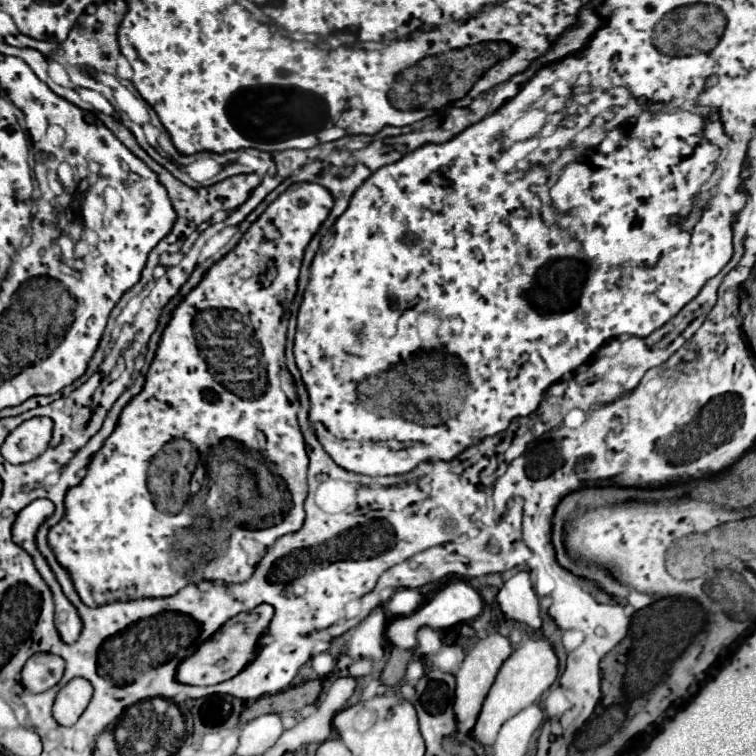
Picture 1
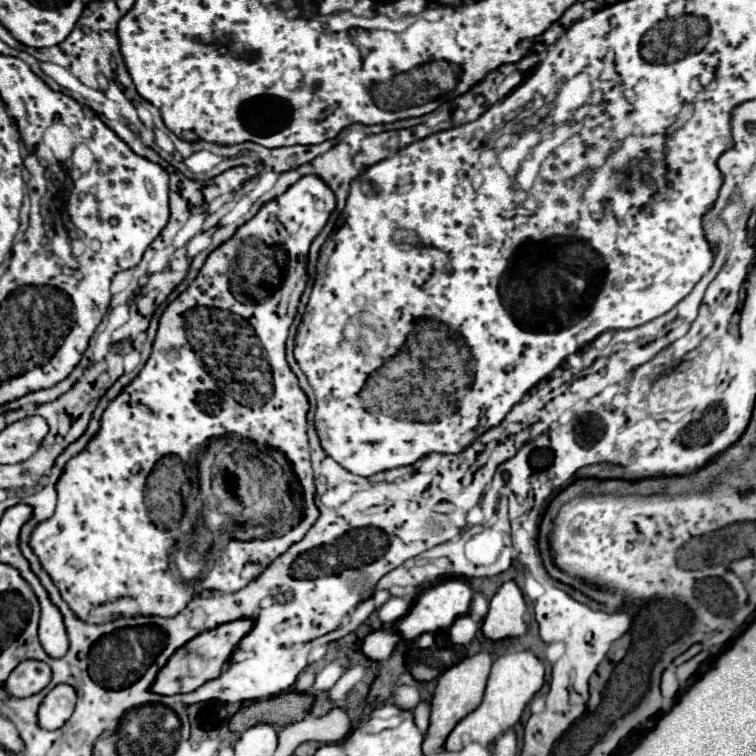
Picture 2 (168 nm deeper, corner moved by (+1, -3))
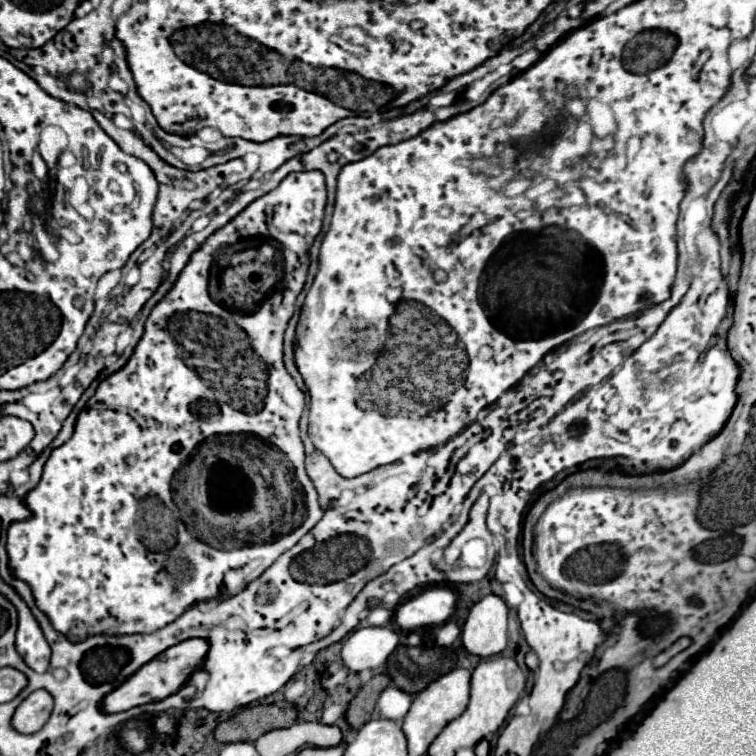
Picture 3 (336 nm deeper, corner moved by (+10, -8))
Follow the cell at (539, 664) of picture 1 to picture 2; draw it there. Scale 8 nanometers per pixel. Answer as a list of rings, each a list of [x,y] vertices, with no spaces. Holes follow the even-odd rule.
[[[520,650],[520,652],[510,652],[496,658],[492,664],[492,672],[488,678],[482,704],[472,714],[462,718],[462,722],[458,722],[458,726],[452,730],[452,734],[446,740],[446,750],[452,750],[452,752],[462,750],[464,740],[490,746],[496,740],[496,736],[500,736],[504,730],[512,728],[520,720],[526,704],[542,686],[544,686],[544,664],[536,658],[534,652]]]

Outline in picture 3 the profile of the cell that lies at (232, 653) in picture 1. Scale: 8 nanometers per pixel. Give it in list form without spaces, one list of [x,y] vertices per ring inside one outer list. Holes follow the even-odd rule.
[[[187,639],[179,645],[169,647],[161,655],[157,655],[155,659],[145,663],[145,667],[139,667],[125,683],[121,683],[121,687],[117,687],[109,695],[105,695],[105,699],[101,701],[101,711],[103,713],[121,713],[131,707],[161,701],[165,697],[173,695],[175,691],[179,691],[185,685],[189,675],[203,663],[207,649],[209,649],[209,645],[205,639]]]

